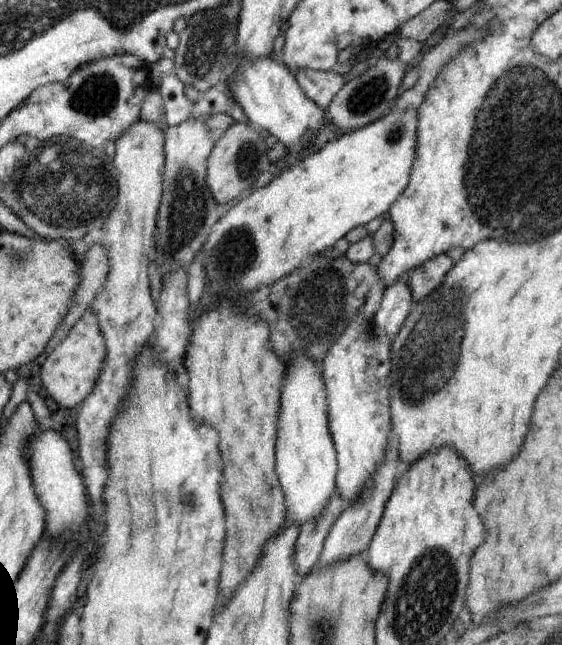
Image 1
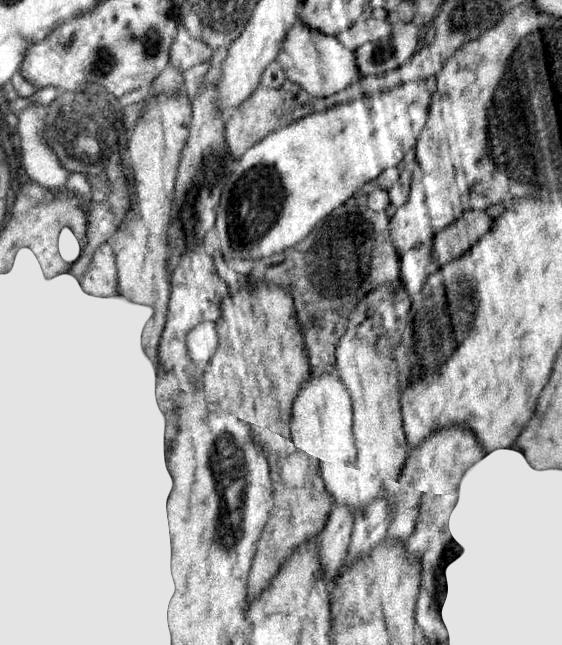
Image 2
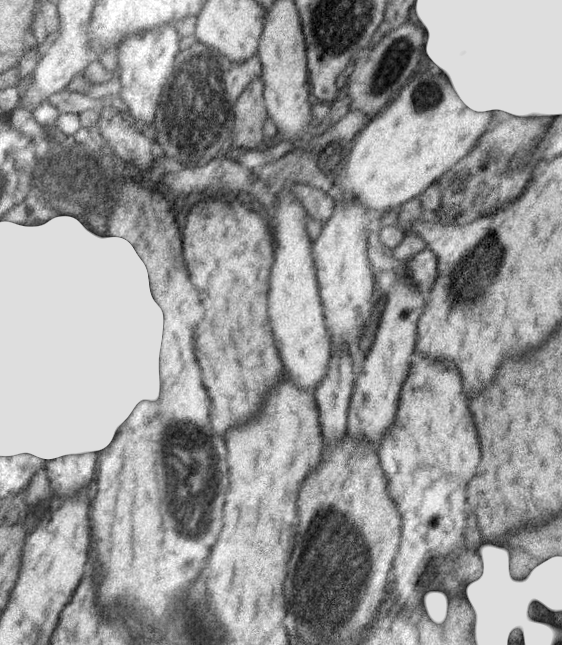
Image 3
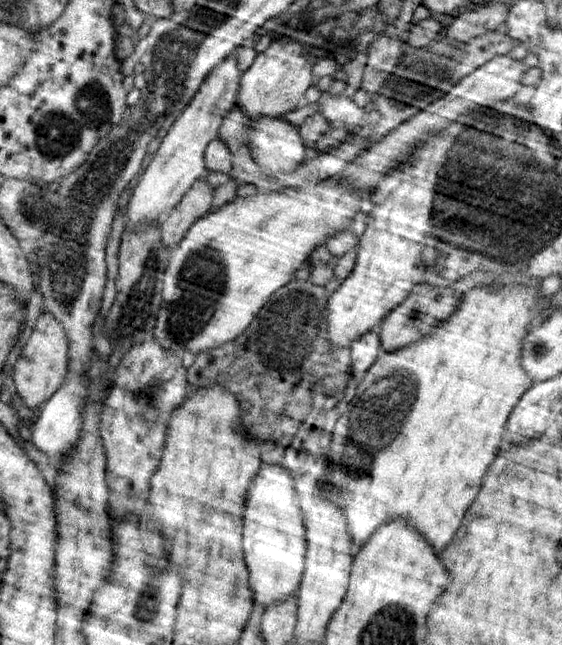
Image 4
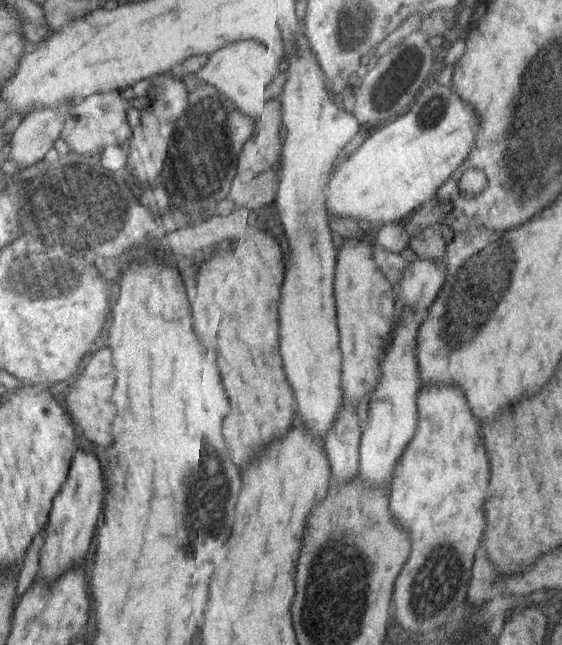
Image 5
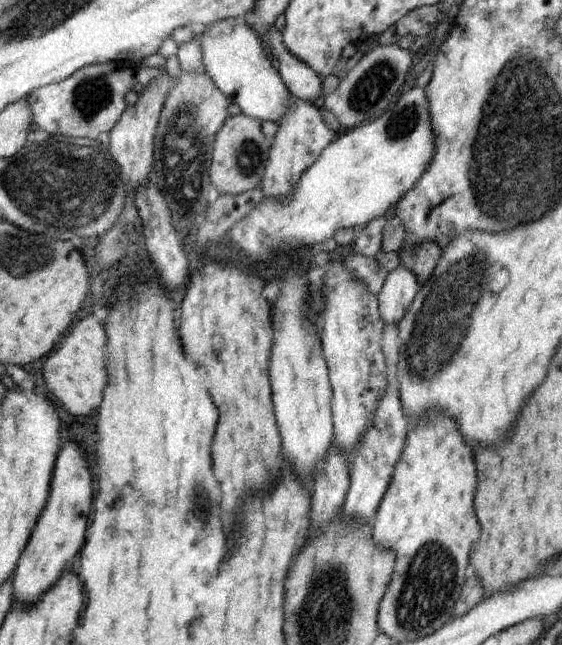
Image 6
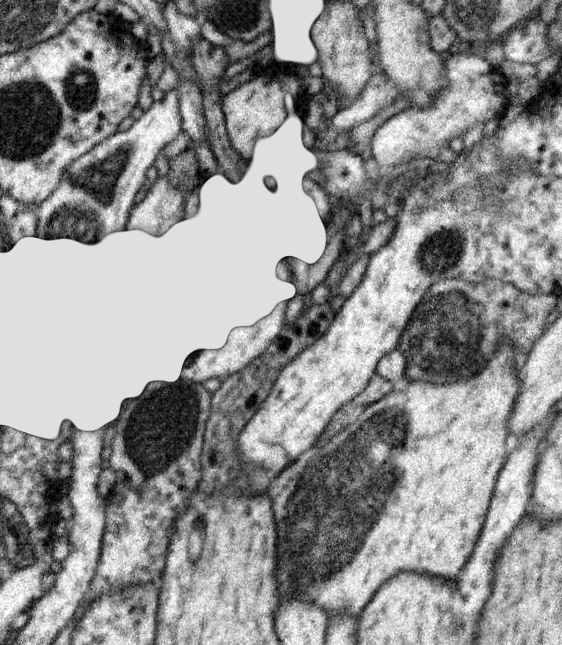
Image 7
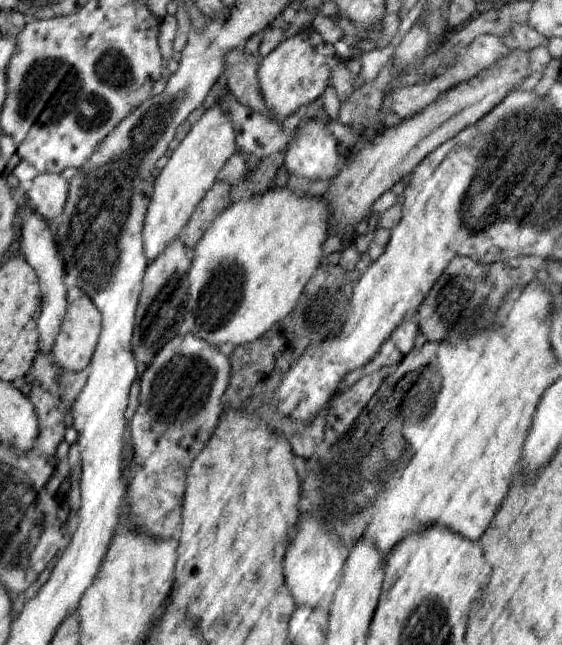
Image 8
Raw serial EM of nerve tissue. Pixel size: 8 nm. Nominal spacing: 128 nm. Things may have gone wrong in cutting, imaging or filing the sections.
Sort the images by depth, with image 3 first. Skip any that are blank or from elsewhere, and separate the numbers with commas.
3, 5, 6, 1, 2, 4, 8, 7

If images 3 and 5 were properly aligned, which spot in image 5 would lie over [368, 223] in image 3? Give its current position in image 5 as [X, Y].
[379, 226]

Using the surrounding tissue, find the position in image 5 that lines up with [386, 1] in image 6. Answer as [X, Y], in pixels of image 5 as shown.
[409, 3]

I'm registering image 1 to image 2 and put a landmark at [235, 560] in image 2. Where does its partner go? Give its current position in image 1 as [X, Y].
[195, 607]

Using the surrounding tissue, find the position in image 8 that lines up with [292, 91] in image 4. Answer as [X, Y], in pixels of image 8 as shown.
[323, 71]

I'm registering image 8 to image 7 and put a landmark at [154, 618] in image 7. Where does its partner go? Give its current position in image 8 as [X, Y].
[172, 588]

